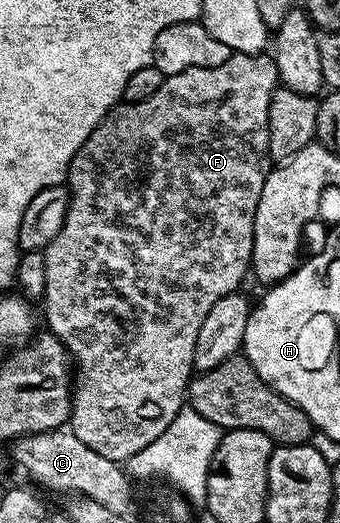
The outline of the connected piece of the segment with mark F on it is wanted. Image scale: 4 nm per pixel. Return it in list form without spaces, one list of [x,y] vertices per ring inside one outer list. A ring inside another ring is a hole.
[[[266,52],[260,54],[231,53],[230,58],[224,60],[224,64],[219,66],[188,68],[184,72],[165,75],[160,88],[156,88],[156,92],[152,92],[152,96],[148,96],[148,100],[140,100],[139,102],[123,101],[115,106],[113,110],[109,110],[104,116],[104,120],[100,120],[100,124],[96,124],[92,136],[88,136],[88,140],[84,140],[80,152],[76,152],[76,156],[70,161],[70,171],[66,173],[65,181],[65,185],[70,191],[70,203],[64,216],[64,224],[60,228],[60,232],[56,232],[56,240],[52,240],[52,244],[48,244],[42,254],[42,259],[44,260],[44,292],[40,302],[41,305],[46,305],[46,322],[50,325],[47,326],[49,333],[55,334],[61,340],[72,359],[74,369],[72,374],[72,393],[74,399],[70,409],[68,428],[74,433],[76,440],[81,440],[83,444],[88,444],[88,448],[92,448],[92,452],[100,452],[100,456],[108,456],[108,460],[124,464],[129,458],[136,456],[136,452],[140,452],[143,448],[148,448],[148,444],[152,444],[152,440],[156,440],[156,436],[160,436],[160,432],[164,432],[164,428],[168,428],[168,424],[172,424],[172,420],[176,420],[176,416],[183,413],[184,403],[188,398],[190,379],[195,373],[194,349],[196,348],[196,336],[200,336],[200,324],[204,324],[204,316],[208,316],[208,312],[212,308],[212,304],[216,304],[216,300],[235,293],[241,287],[238,285],[245,280],[246,274],[248,278],[248,271],[251,269],[252,244],[254,243],[256,208],[260,204],[260,192],[264,192],[266,175],[272,169],[272,159],[268,148],[268,104],[272,100],[272,92],[278,89],[279,85],[278,69],[273,57]]]

